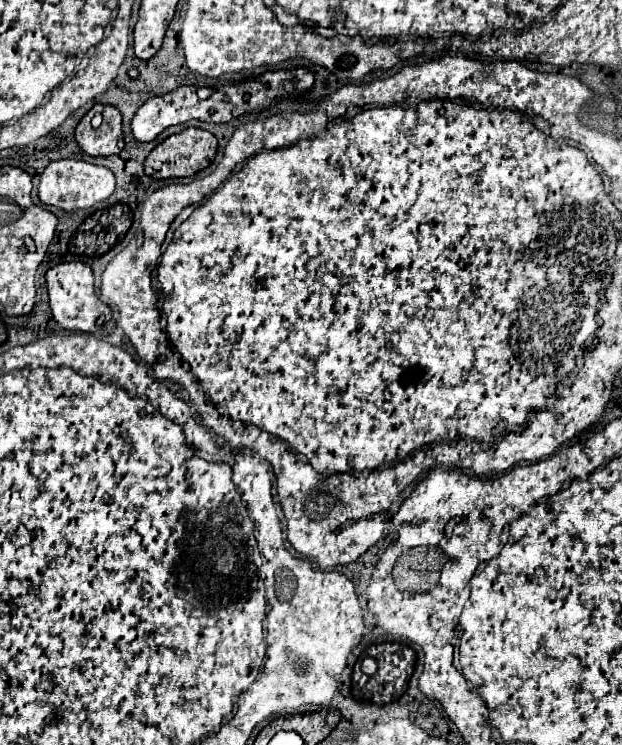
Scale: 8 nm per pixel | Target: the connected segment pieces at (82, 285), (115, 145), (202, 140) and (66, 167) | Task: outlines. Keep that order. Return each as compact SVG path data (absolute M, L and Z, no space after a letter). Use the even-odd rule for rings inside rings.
M61 262L45 274L49 290L49 306L57 324L65 330L95 332L103 322L111 320L111 308L103 304L93 290L93 272L85 262Z
M95 104L77 124L75 140L81 150L89 156L111 156L123 150L123 130L121 130L121 114L117 108L107 104ZM101 112L103 124L95 130L91 126L91 118Z
M189 127L179 134L165 138L161 144L157 144L149 156L145 158L145 174L151 178L185 178L193 176L201 168L207 168L217 152L217 138L200 128Z
M55 160L51 162L43 174L41 174L41 182L39 182L39 198L43 204L49 206L57 206L63 210L83 210L89 208L97 202L107 200L115 190L115 176L109 168L99 166L99 164L91 164L85 160Z

